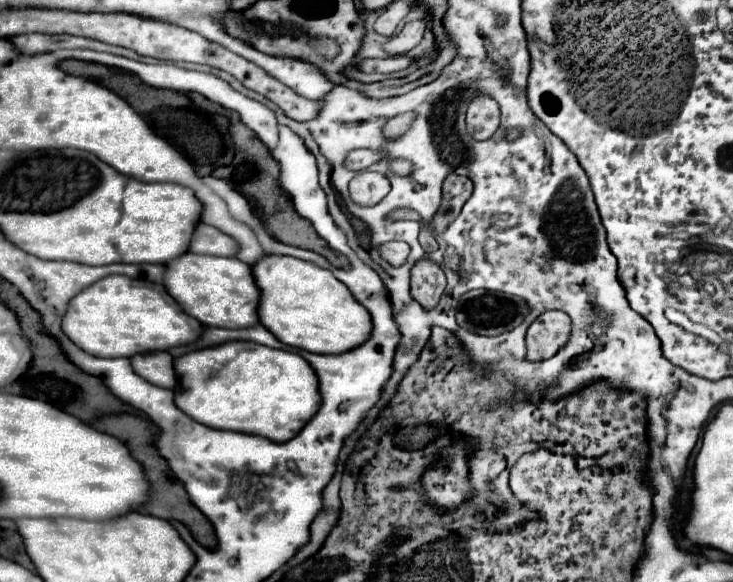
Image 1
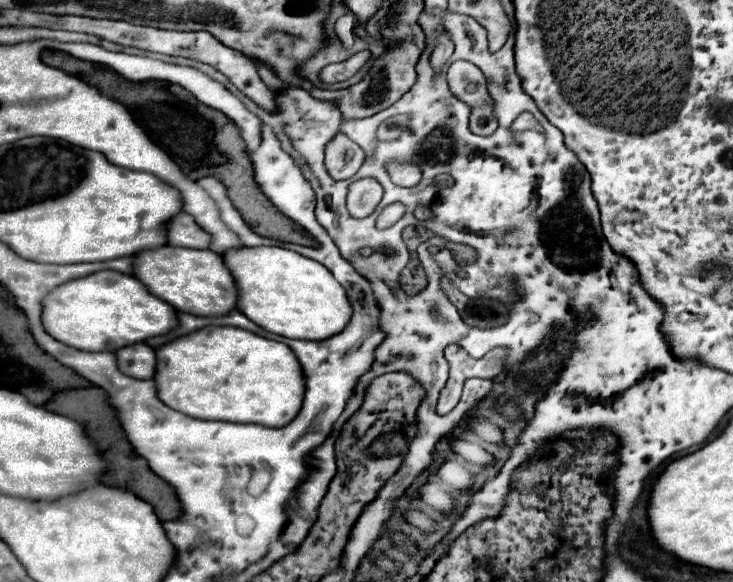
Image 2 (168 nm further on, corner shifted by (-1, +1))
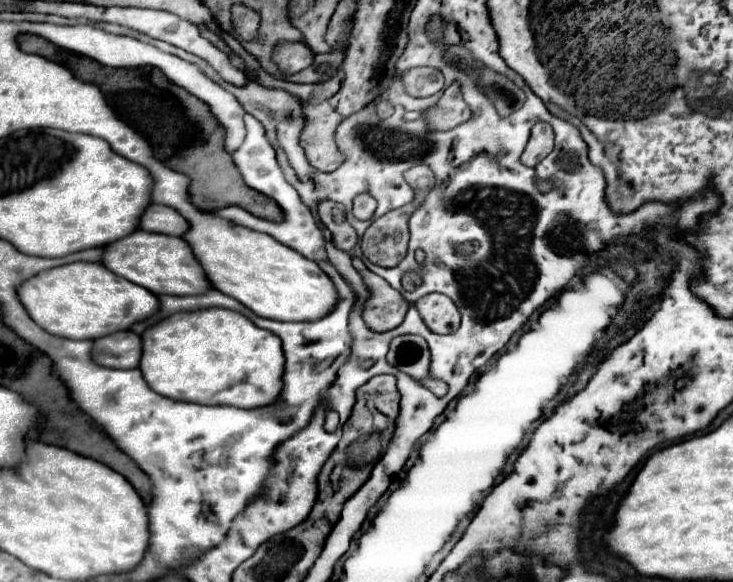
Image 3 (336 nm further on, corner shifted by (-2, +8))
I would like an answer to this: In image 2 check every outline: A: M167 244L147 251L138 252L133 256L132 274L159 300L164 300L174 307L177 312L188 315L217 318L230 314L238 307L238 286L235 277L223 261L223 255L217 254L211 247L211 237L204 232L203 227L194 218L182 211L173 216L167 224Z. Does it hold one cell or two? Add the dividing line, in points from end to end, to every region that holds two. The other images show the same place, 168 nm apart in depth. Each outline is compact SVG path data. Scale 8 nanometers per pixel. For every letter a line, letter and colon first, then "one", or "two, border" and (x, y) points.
A: two, border (167, 244), (200, 249), (209, 248)

